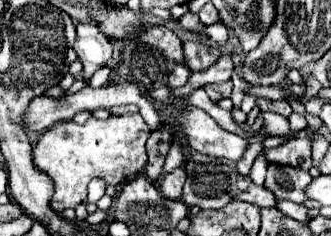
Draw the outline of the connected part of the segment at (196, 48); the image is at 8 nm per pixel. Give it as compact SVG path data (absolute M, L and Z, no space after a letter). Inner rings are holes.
M185 42L183 44L185 50L185 58L187 58L187 66L193 72L201 72L207 70L209 66L213 66L219 58L221 52L215 44L203 44L203 42Z

